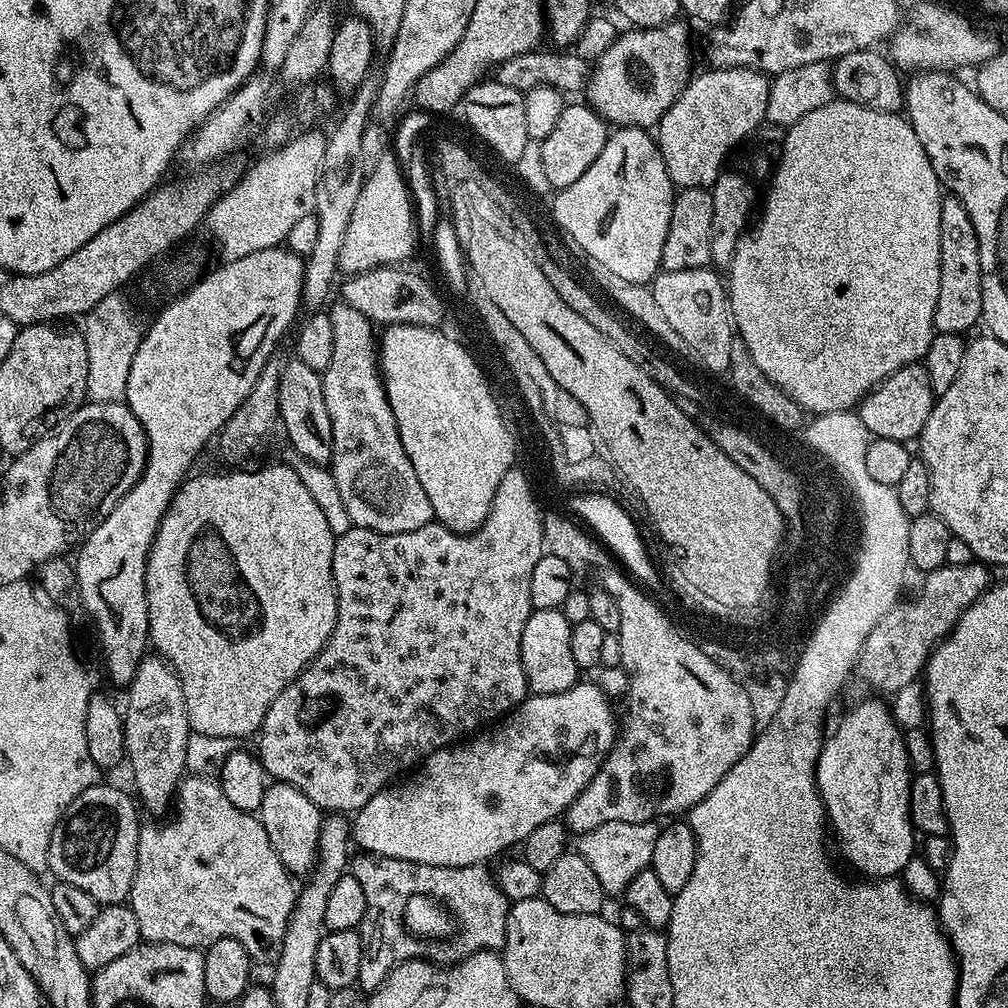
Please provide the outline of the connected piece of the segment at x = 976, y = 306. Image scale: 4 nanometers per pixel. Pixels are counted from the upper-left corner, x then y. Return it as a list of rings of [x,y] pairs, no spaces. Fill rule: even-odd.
[[[948,194],[941,199],[940,202],[940,281],[938,282],[938,302],[934,310],[934,322],[932,328],[937,333],[959,333],[967,334],[975,324],[979,325],[982,320],[982,262],[978,254],[978,234],[974,234],[974,222],[970,222],[970,214],[966,212],[966,206],[962,206],[962,202],[957,196]]]

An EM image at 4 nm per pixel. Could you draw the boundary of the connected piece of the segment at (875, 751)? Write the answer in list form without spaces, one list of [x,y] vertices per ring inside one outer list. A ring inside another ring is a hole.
[[[864,700],[841,718],[836,733],[831,736],[832,733],[823,741],[816,763],[816,789],[824,804],[827,823],[831,831],[832,828],[836,831],[840,852],[861,872],[861,877],[899,877],[918,848],[918,836],[910,818],[910,786],[914,773],[908,764],[902,729],[885,701],[883,704],[880,700]]]

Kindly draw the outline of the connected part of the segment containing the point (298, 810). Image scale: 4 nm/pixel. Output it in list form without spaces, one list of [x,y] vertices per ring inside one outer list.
[[[272,782],[262,794],[262,806],[258,813],[262,826],[266,830],[266,838],[270,838],[270,846],[282,858],[282,862],[293,877],[304,878],[316,865],[316,851],[322,823],[322,810],[302,790],[289,784]]]

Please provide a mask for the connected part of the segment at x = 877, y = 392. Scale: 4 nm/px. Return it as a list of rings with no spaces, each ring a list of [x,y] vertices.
[[[917,362],[908,364],[893,376],[887,376],[882,383],[876,385],[858,405],[862,422],[866,422],[866,430],[873,437],[881,436],[891,440],[912,442],[926,426],[926,418],[930,418],[932,405],[938,396],[932,390],[930,376],[925,365]]]

